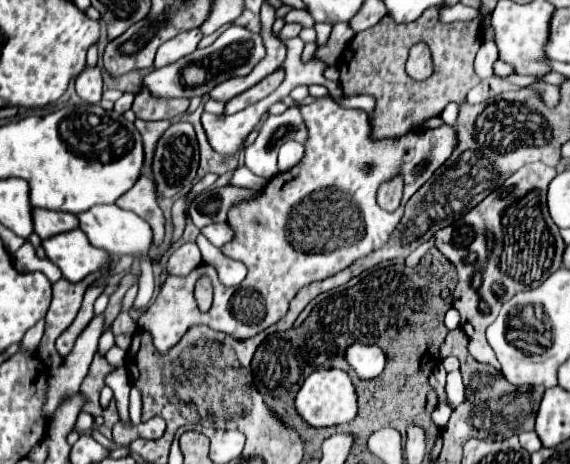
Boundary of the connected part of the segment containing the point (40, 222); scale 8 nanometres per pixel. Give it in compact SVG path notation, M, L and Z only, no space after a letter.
M33 207L33 231L41 239L71 231L71 229L77 229L77 217L73 213L57 213L57 211Z

